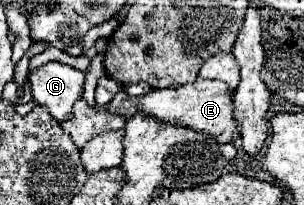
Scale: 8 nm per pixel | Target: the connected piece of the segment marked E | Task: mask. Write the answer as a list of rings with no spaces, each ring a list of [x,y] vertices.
[[[197,79],[187,85],[171,85],[165,89],[151,89],[145,95],[129,97],[123,101],[113,99],[109,107],[105,107],[109,113],[117,113],[121,117],[133,117],[137,113],[149,113],[157,121],[165,121],[171,125],[185,125],[199,133],[209,133],[219,143],[233,143],[235,135],[239,135],[239,127],[233,121],[233,101],[231,91],[221,81],[209,81],[209,79]]]

